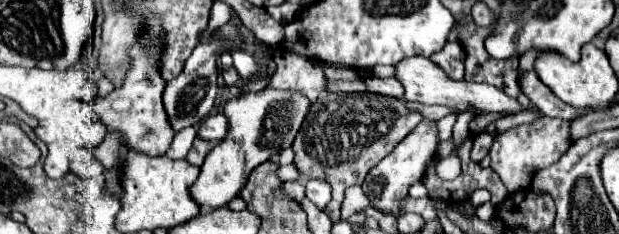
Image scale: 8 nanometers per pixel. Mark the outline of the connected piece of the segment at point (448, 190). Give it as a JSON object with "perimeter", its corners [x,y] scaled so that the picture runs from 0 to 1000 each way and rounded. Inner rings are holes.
{"perimeter":[[[733,590],[721,598],[721,607],[711,607],[711,632],[708,632],[708,650],[704,650],[704,675],[701,675],[698,701],[688,718],[688,744],[685,744],[685,761],[682,761],[685,795],[688,795],[691,812],[701,812],[701,829],[711,838],[721,872],[743,872],[743,863],[753,863],[766,812],[785,803],[785,812],[792,812],[795,838],[798,838],[798,880],[808,880],[808,872],[821,846],[817,795],[811,786],[811,769],[805,761],[805,744],[801,744],[795,718],[779,718],[772,692],[759,684],[759,641],[763,641],[763,590],[753,590],[743,624],[733,615]],[[727,658],[737,658],[737,667],[743,675],[743,692],[746,692],[746,744],[743,744],[737,769],[721,778],[721,769],[714,769],[714,761],[704,752],[704,701],[711,701],[711,684],[724,675]]]}

